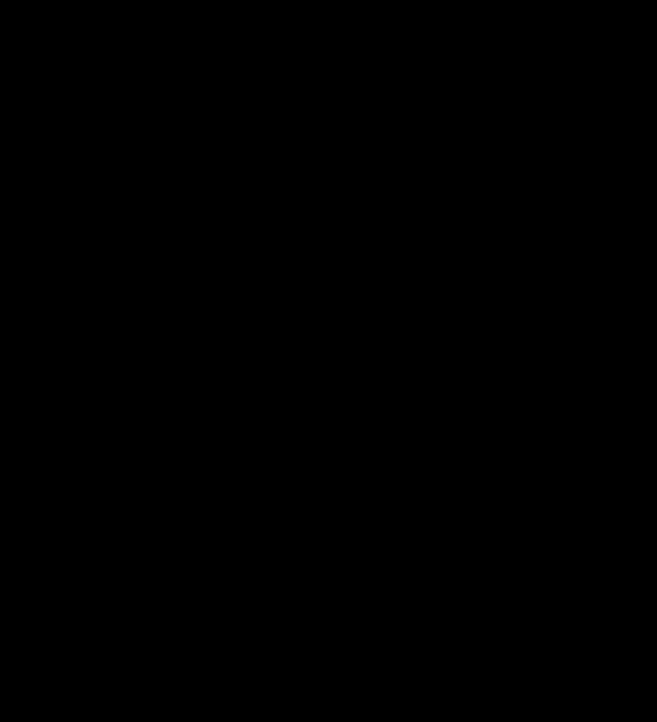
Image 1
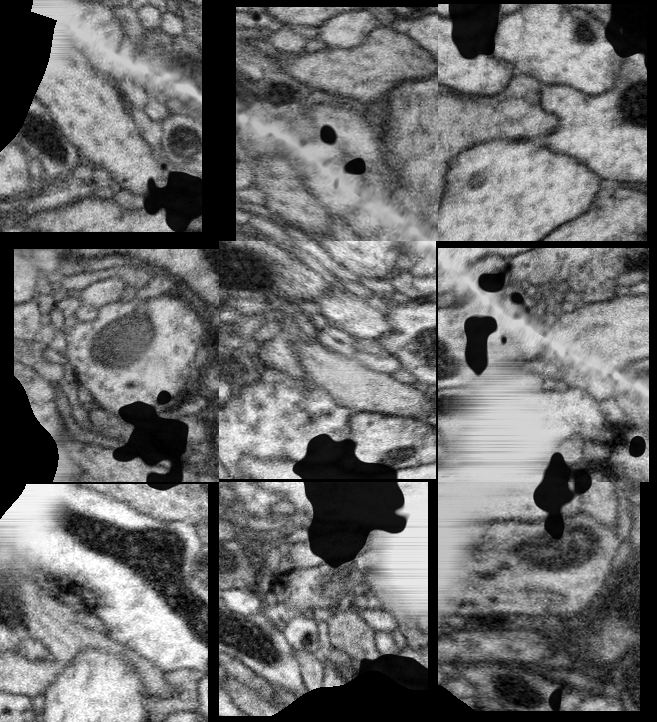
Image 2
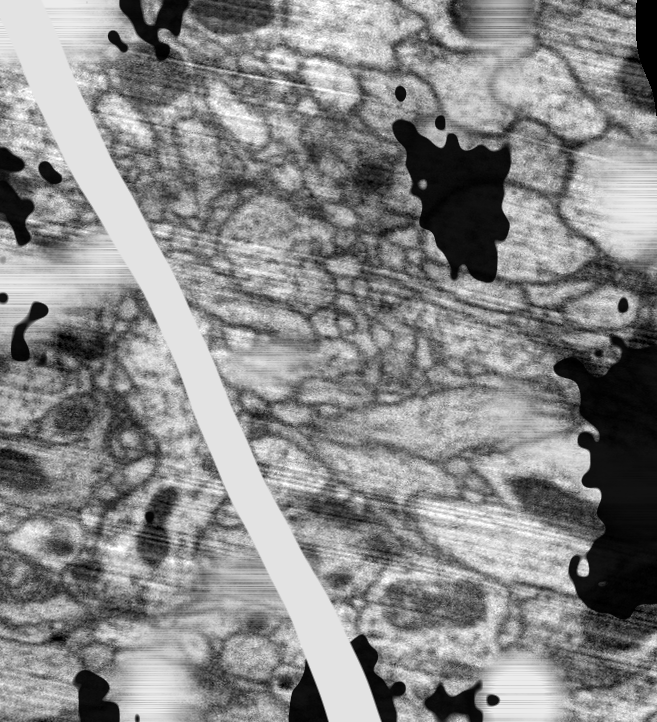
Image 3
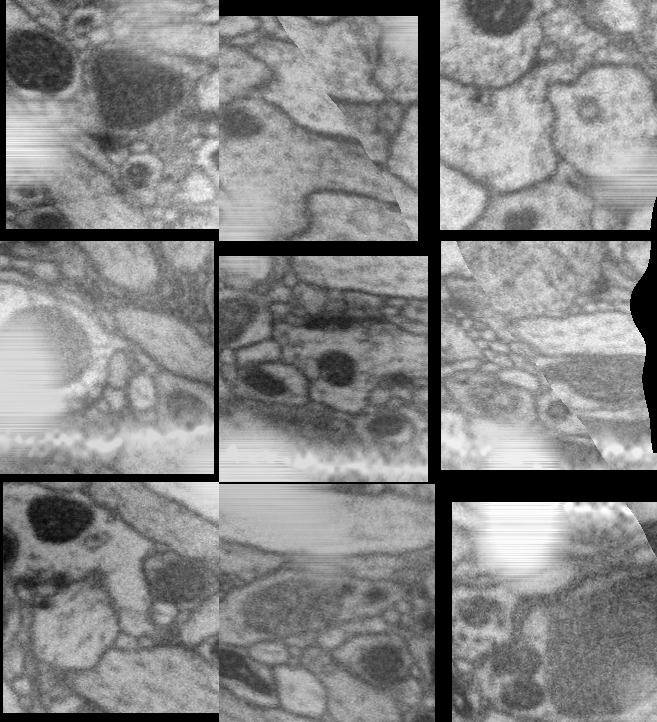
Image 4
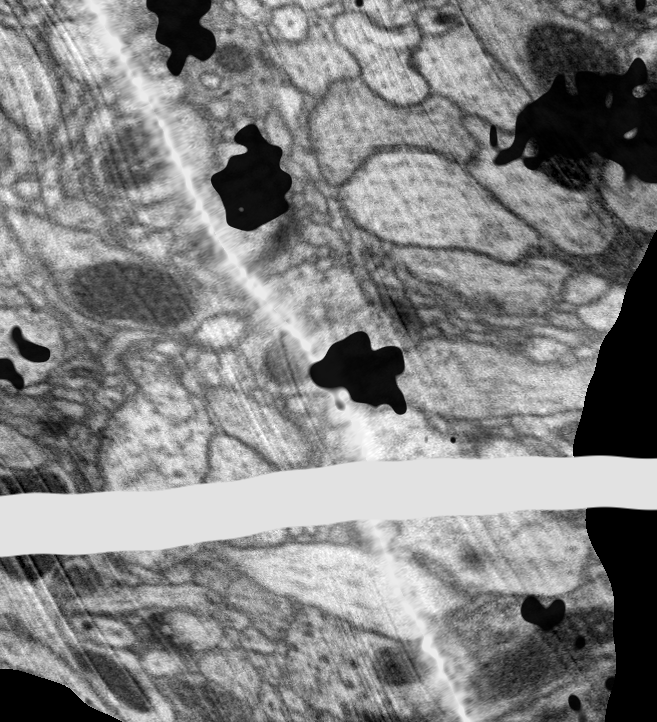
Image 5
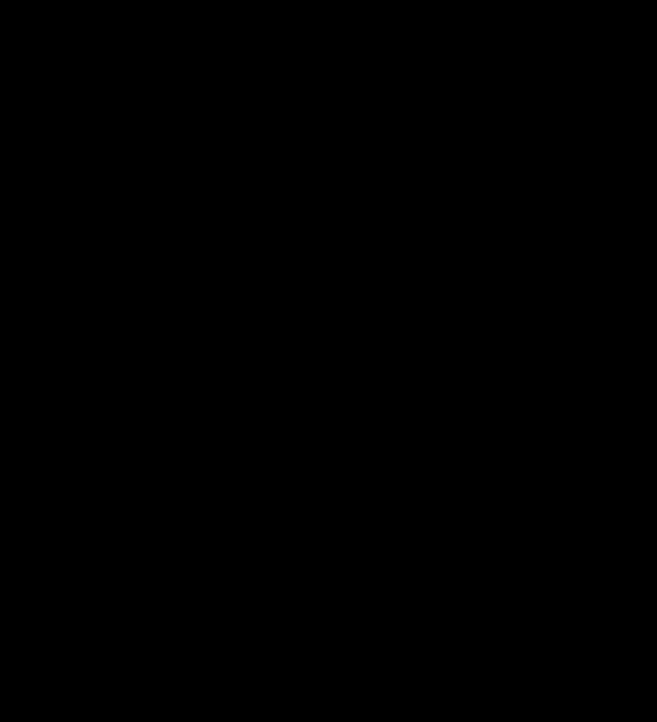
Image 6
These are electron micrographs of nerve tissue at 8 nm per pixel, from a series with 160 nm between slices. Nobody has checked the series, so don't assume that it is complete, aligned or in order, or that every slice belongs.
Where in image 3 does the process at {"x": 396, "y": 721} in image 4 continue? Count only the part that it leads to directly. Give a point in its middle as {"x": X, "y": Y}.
{"x": 248, "y": 656}

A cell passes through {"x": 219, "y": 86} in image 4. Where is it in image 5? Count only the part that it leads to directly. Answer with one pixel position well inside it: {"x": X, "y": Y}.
{"x": 314, "y": 64}

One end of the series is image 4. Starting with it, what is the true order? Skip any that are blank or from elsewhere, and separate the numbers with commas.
4, 2, 5, 3

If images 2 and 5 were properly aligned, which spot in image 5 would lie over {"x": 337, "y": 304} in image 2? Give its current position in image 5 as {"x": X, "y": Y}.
{"x": 223, "y": 313}

